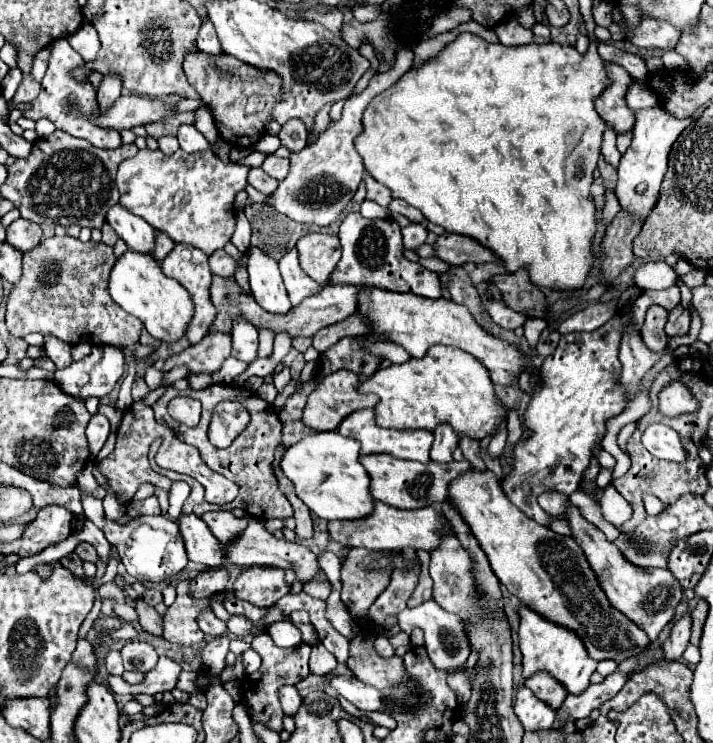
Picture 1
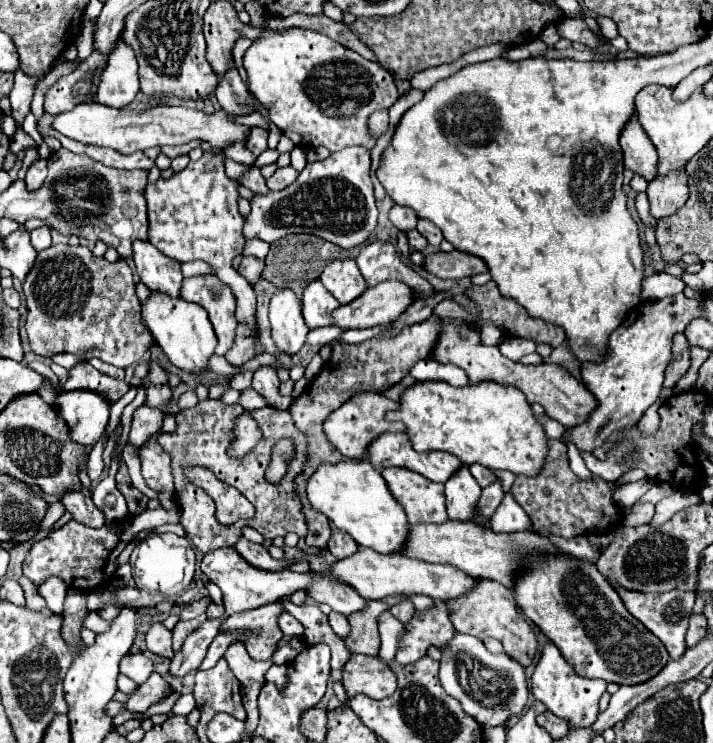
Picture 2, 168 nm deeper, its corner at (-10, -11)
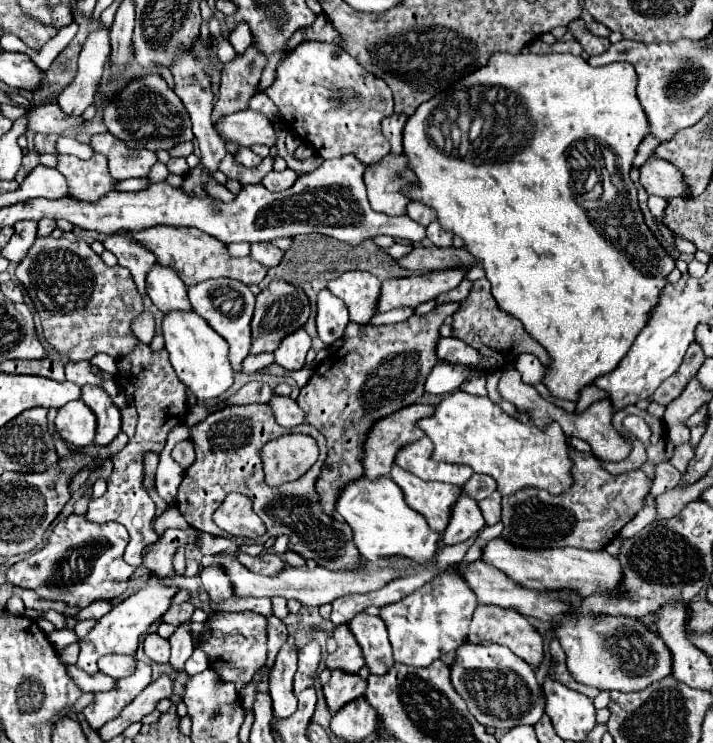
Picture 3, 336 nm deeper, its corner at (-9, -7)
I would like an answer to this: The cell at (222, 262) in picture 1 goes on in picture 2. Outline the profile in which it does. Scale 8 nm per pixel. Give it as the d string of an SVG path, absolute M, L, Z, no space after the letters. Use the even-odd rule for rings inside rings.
M244 257L242 259L242 265L240 265L240 275L248 279L248 283L256 283L260 279L264 271L264 261L262 259L256 259L256 257Z

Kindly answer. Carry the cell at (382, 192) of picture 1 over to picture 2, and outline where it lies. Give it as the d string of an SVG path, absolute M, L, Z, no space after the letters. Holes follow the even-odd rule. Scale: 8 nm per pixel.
M394 205L392 211L390 211L390 221L400 227L400 231L410 231L410 229L416 229L416 223L418 223L418 215L408 209L408 207L400 207L400 205Z

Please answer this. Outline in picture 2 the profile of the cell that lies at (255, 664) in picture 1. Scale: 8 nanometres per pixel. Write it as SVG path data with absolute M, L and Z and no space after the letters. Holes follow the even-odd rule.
M272 665L270 669L268 669L268 673L266 673L266 681L270 681L270 683L274 683L278 689L284 689L286 687L286 677L288 677L288 673L286 673L286 665Z

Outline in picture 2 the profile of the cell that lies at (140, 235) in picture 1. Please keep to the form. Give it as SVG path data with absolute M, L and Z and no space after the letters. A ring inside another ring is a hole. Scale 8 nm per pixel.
M148 241L134 243L134 263L140 275L140 281L150 291L160 291L168 297L180 297L182 271L176 259L166 257Z

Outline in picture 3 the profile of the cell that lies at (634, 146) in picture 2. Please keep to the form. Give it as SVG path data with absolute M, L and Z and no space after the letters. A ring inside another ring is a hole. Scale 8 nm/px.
M649 155L649 159L639 167L639 183L645 187L647 193L665 199L685 197L687 191L687 185L683 183L679 171L671 163L655 155Z

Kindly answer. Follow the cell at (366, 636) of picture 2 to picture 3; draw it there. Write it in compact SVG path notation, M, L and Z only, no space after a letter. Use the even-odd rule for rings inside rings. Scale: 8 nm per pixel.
M343 623L343 625L335 627L333 635L335 635L339 647L335 653L331 653L327 657L327 667L357 673L365 665L365 659L363 659L363 651L361 651L353 631L349 629L349 625Z

